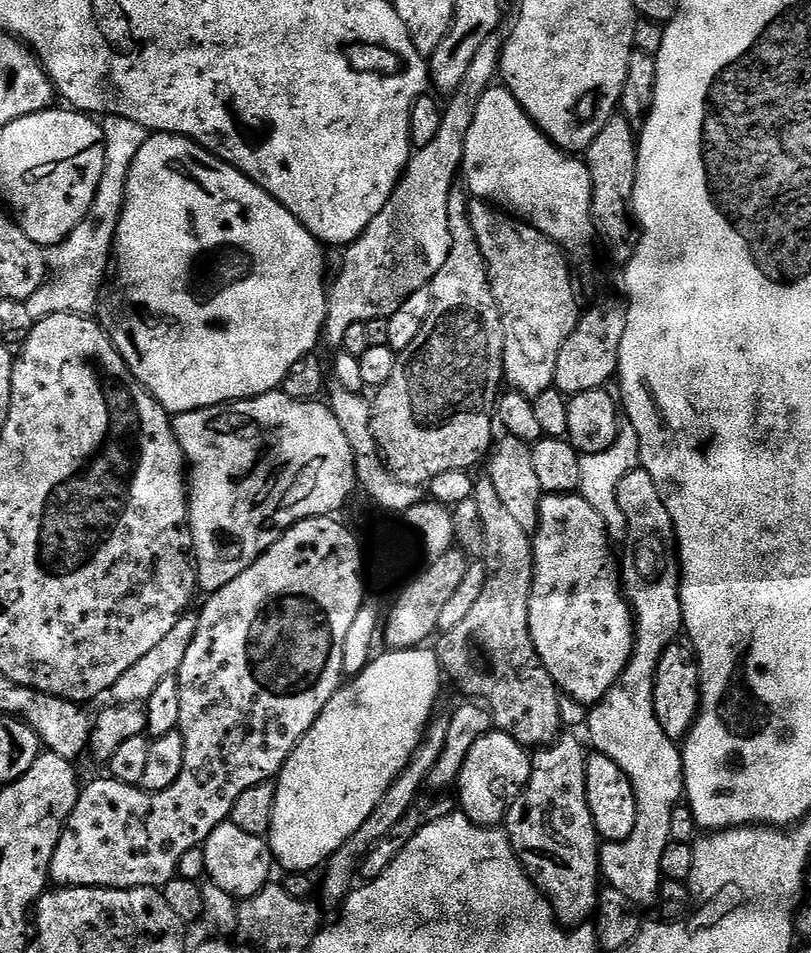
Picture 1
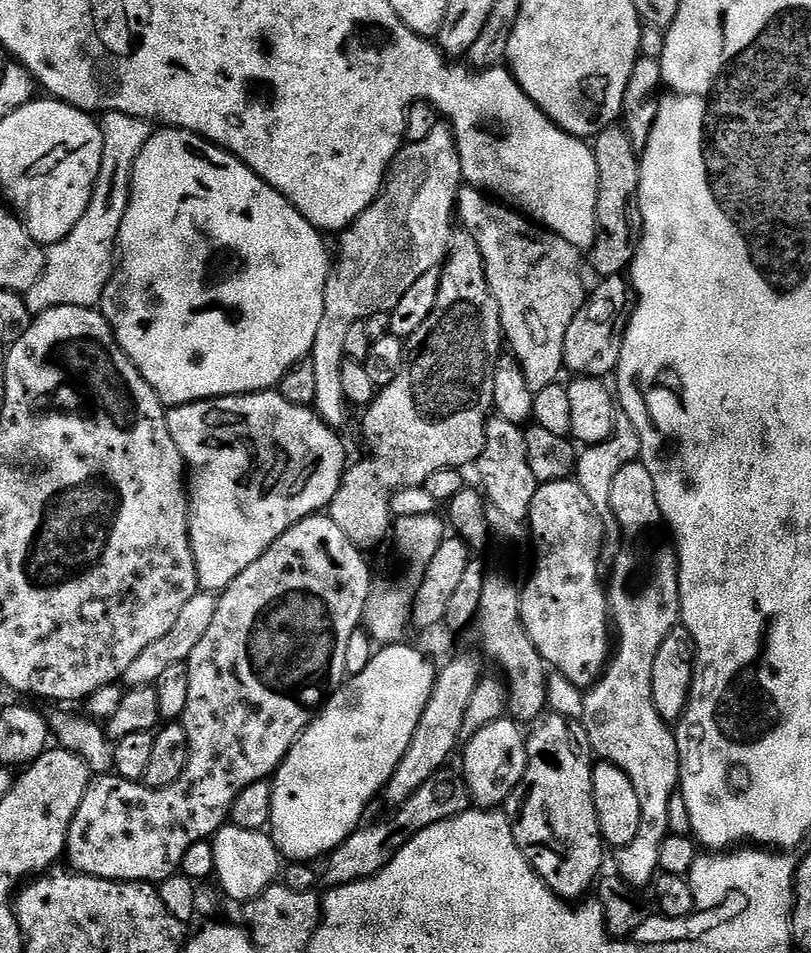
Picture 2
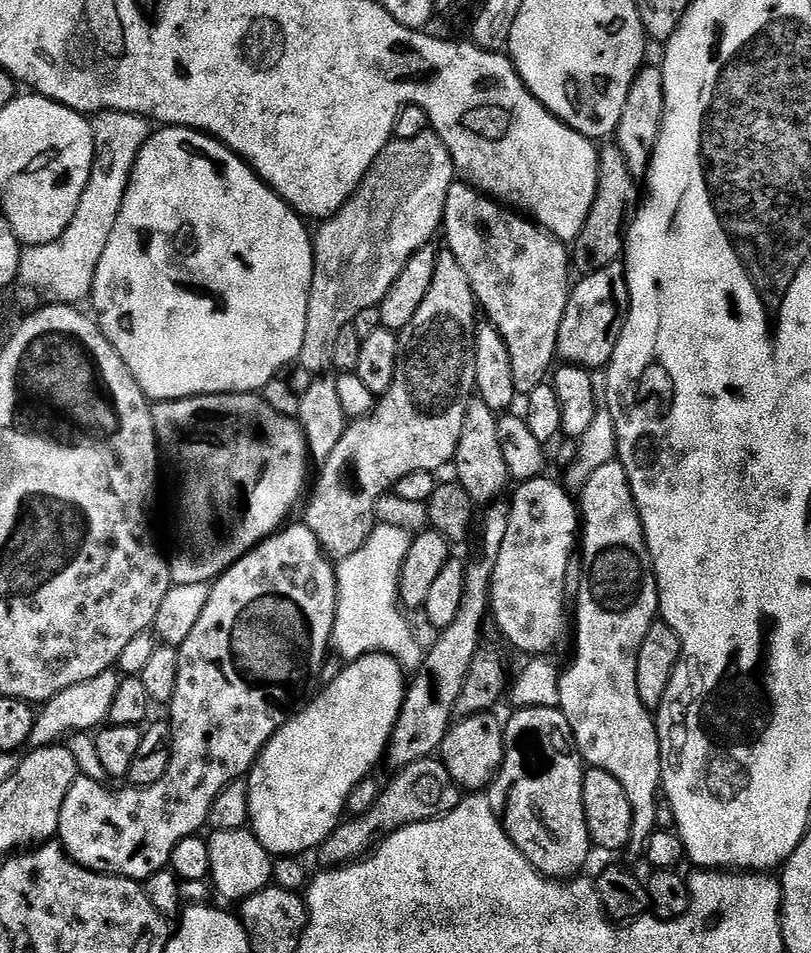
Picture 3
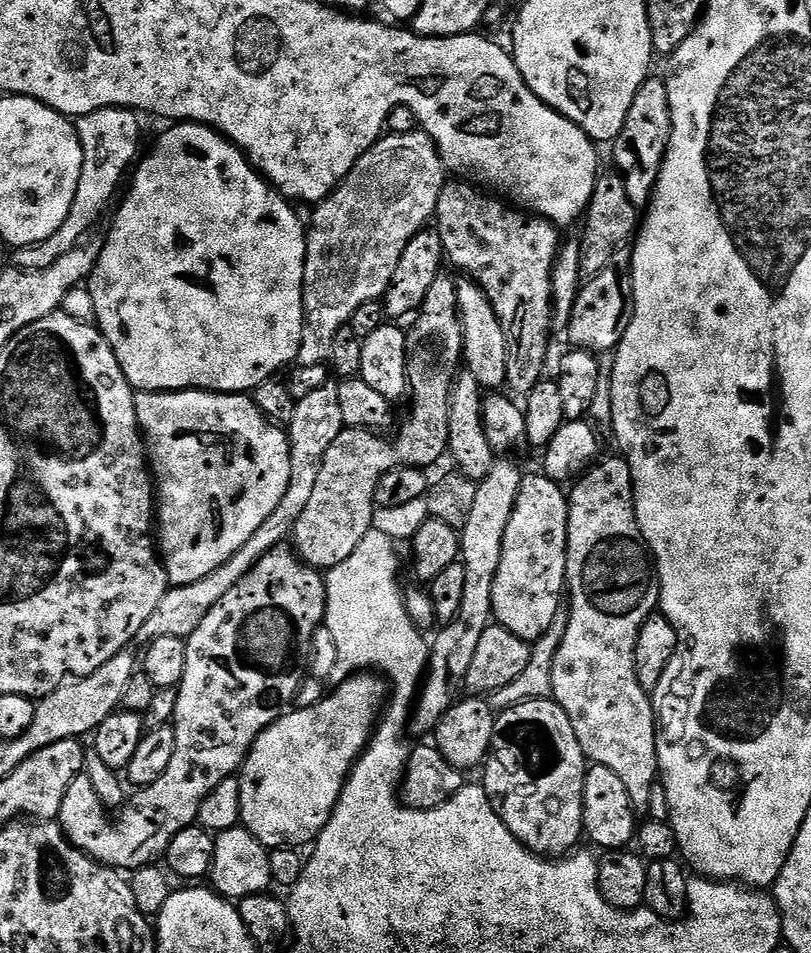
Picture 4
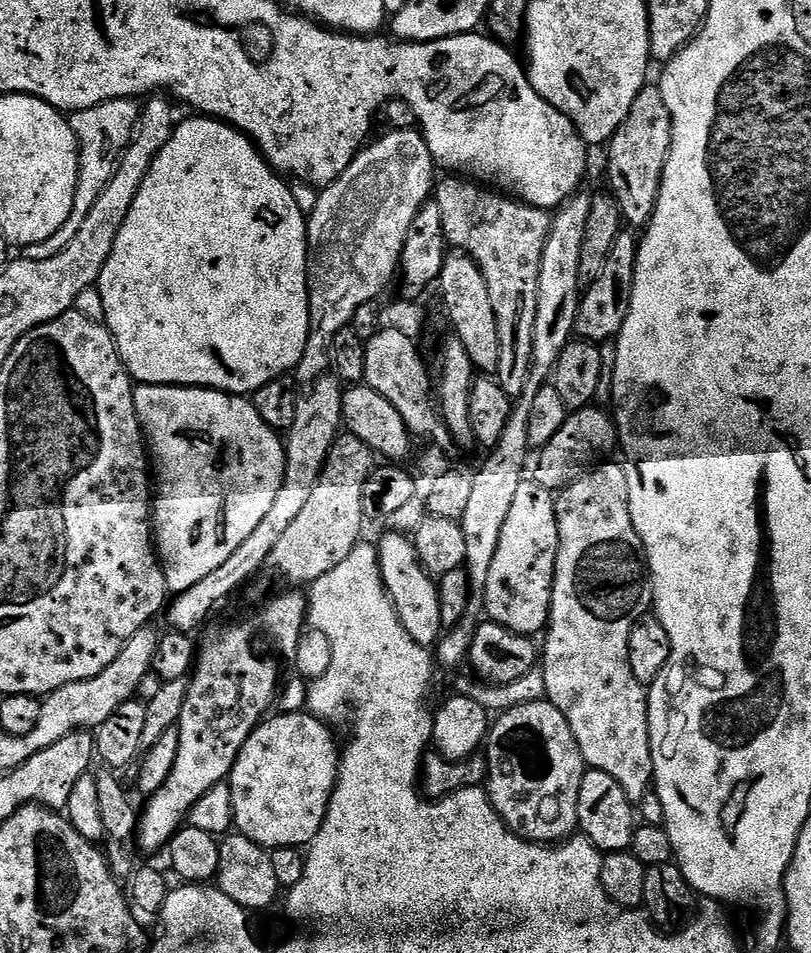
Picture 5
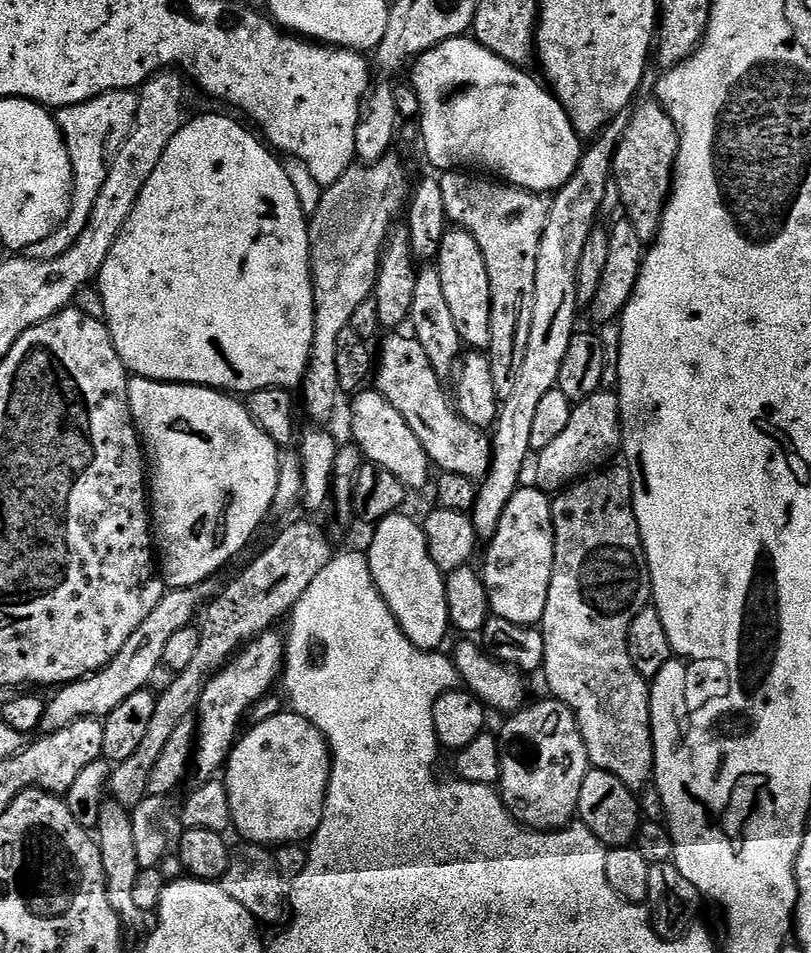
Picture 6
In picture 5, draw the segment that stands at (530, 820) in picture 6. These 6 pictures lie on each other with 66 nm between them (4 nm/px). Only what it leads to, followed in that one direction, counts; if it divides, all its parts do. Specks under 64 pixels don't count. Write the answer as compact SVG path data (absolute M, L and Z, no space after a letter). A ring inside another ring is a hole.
M545 698L501 711L486 737L487 748L486 791L505 826L523 840L538 844L552 846L569 839L578 828L578 790L582 786L586 765L570 730L570 722L562 710Z

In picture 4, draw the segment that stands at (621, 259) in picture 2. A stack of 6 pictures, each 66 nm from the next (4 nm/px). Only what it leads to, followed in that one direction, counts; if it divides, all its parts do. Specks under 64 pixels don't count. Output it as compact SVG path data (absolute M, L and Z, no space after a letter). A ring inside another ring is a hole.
M609 170L605 176L604 173L597 175L588 211L582 217L583 224L584 240L579 241L580 275L591 278L606 270L610 258L614 258L614 254L618 254L618 250L633 239L638 228L638 209L634 206L634 202L630 202L630 194L626 194L624 178L619 172Z

